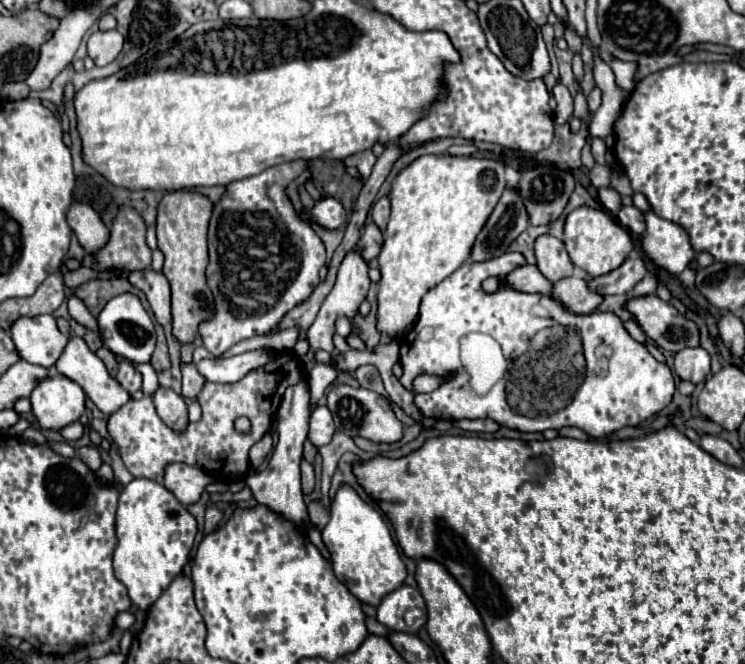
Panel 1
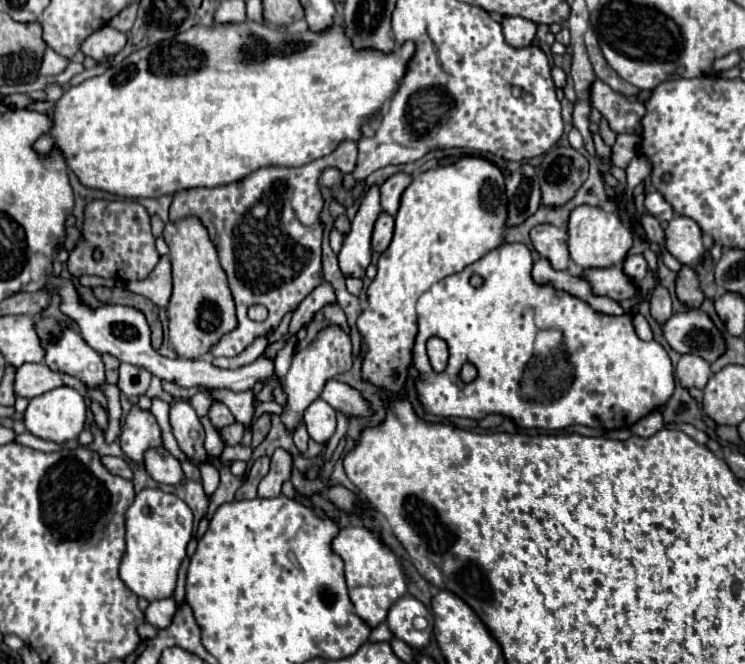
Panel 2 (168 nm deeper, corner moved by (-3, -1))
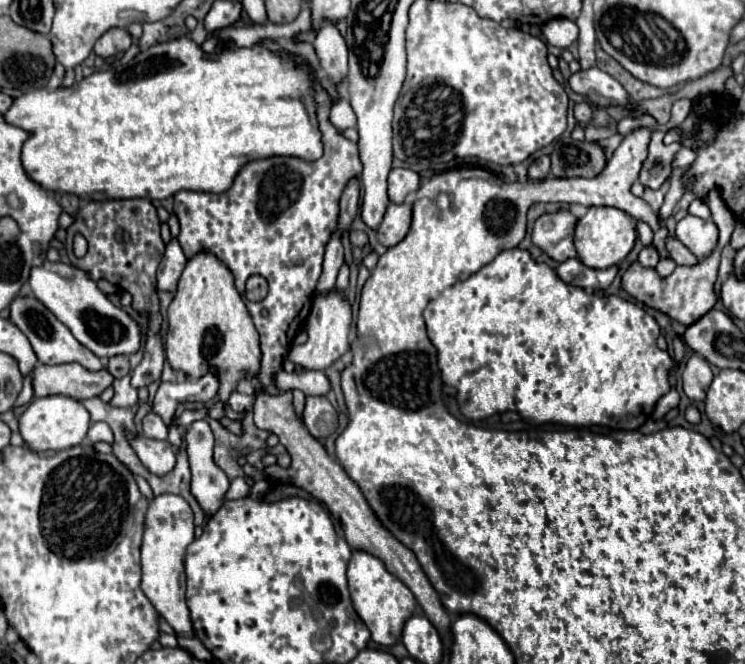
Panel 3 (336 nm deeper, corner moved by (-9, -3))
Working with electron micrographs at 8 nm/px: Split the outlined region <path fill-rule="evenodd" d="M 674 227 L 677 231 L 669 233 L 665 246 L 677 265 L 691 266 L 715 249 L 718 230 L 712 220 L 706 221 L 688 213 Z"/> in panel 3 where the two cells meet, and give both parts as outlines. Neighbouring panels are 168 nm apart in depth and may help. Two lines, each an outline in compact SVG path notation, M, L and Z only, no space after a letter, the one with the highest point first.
M690 213L674 224L673 234L698 260L709 256L718 242L718 230L712 220L703 220Z
M673 232L669 233L667 236L665 246L669 252L669 257L671 257L677 265L691 266L698 262L697 257L694 256L693 253L679 241Z

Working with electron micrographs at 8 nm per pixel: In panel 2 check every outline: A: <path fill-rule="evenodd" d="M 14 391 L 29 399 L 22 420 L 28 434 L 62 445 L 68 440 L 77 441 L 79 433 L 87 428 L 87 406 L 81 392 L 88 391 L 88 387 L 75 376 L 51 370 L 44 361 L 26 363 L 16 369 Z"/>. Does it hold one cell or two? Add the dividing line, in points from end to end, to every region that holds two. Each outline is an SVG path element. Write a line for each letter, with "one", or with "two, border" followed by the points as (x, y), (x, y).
A: two, border (80, 392), (74, 387), (60, 385), (29, 399)

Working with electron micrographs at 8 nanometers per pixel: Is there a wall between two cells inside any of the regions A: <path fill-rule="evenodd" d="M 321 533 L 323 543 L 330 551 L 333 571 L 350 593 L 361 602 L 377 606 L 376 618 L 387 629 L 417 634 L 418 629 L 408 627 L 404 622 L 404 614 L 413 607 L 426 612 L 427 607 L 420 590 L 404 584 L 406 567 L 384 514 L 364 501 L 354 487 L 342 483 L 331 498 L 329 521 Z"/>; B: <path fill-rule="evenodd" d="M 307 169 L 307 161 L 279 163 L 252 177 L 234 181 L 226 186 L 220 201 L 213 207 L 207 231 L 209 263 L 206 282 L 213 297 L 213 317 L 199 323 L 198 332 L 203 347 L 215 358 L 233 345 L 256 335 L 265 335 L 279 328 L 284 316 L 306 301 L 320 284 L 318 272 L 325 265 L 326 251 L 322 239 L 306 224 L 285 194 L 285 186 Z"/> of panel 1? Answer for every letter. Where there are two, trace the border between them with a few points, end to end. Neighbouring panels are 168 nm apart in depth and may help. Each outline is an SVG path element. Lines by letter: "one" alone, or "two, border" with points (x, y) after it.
A: two, border (403, 584), (390, 590), (376, 605)
B: one

